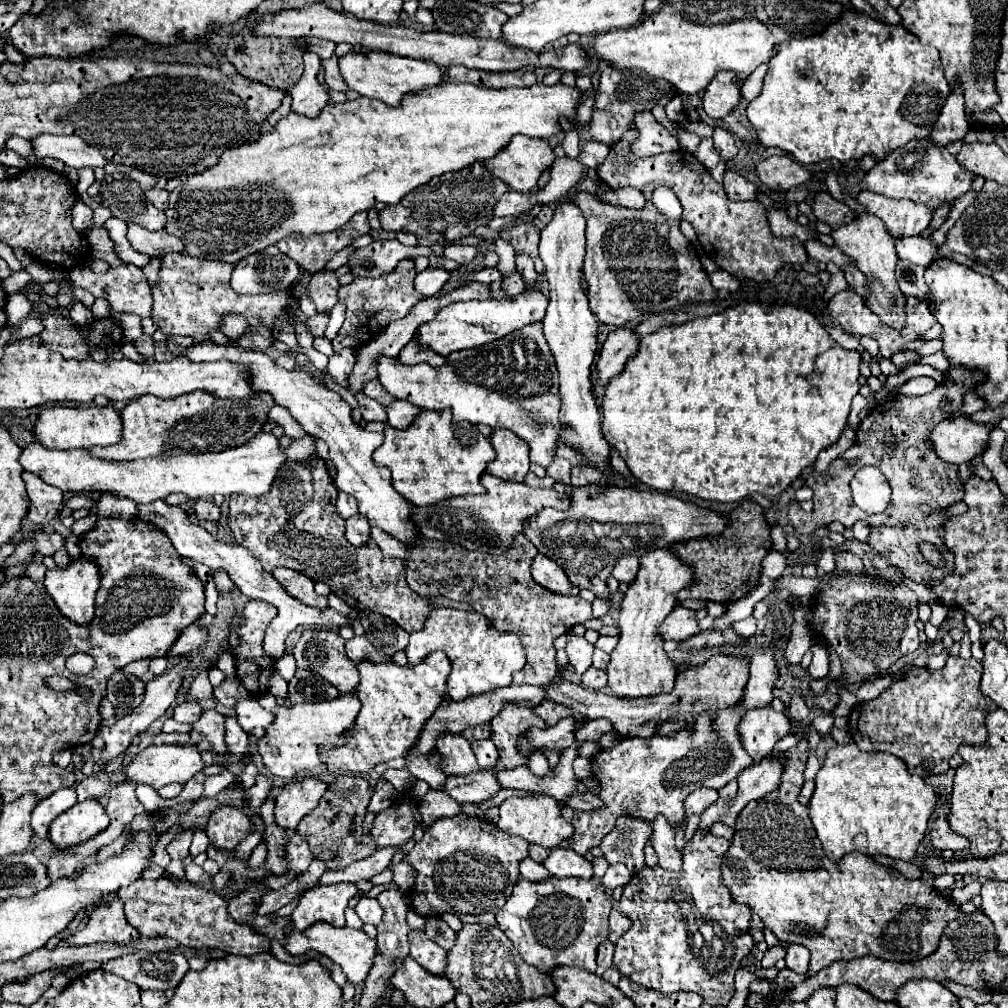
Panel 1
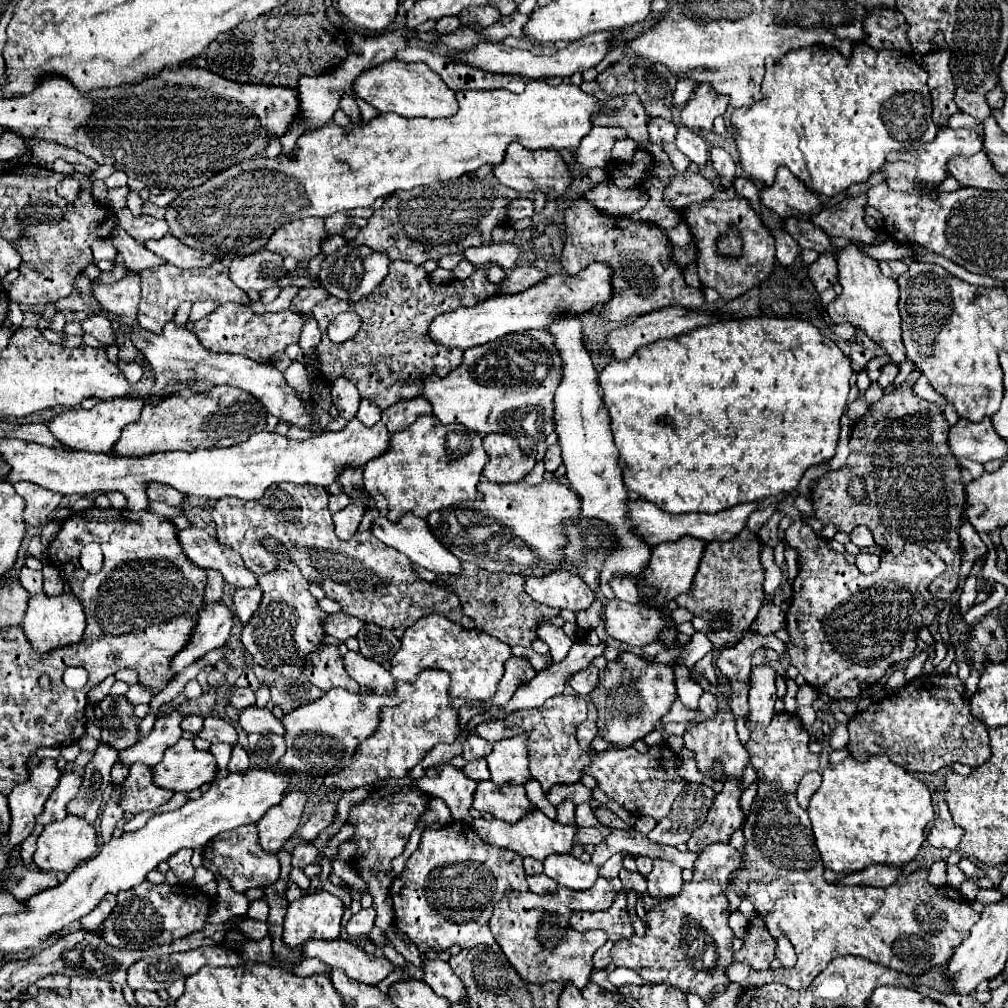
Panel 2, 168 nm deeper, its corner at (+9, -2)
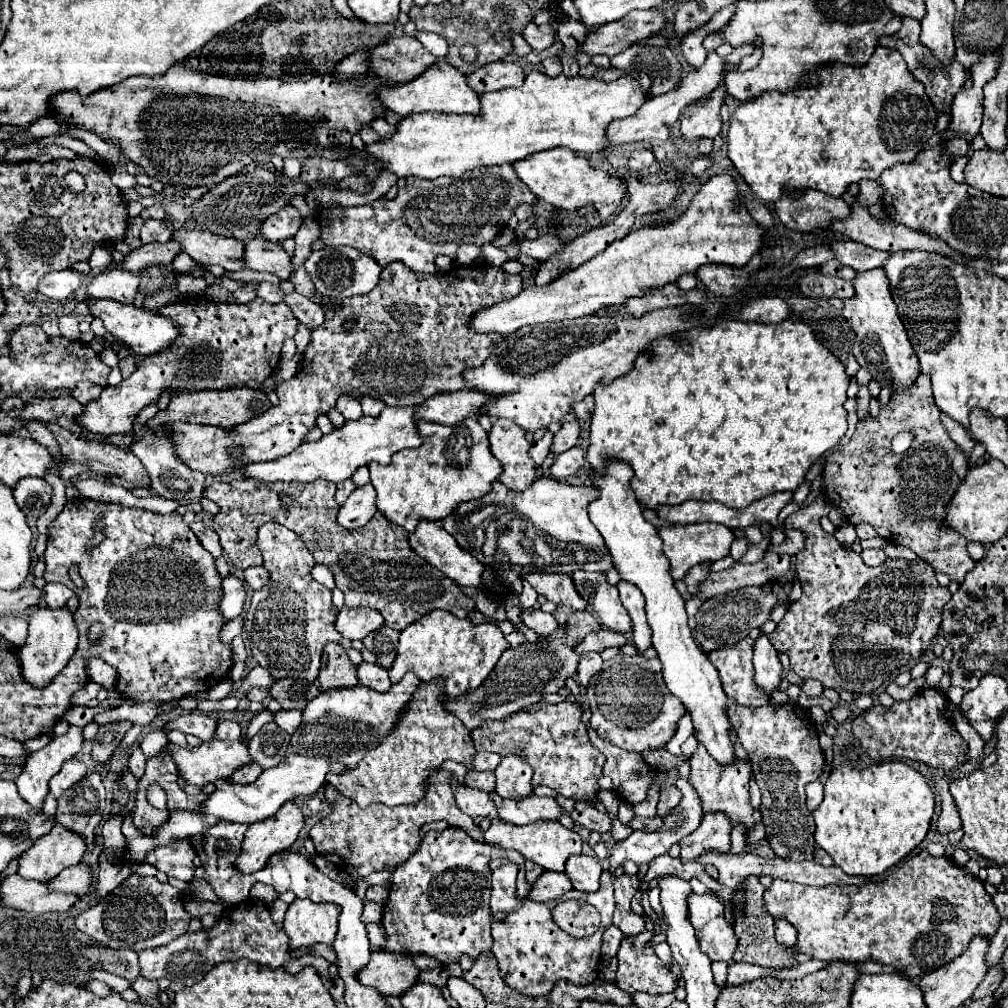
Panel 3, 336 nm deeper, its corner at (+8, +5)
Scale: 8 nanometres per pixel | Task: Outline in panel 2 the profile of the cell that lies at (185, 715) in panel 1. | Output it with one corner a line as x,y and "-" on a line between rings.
189,714
189,716
185,716
181,728
197,736
197,734
203,730
203,718
201,718
201,716
195,716
195,714

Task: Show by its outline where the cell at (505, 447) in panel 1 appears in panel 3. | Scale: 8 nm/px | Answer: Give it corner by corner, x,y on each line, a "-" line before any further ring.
496,419
488,439
492,455
502,463
498,481
512,491
524,491
536,477
534,463
528,457
530,443
524,431
510,419

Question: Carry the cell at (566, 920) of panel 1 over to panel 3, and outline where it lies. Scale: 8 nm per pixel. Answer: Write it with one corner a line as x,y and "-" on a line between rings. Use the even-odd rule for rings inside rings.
494,859
490,863
492,869
492,897
490,897
490,911
492,911
492,953
498,959
498,969
506,985
510,985
514,991
540,997
548,995
552,985
558,979
568,979
574,985
588,985
594,979
598,979
598,963
600,963
600,939
602,933
612,925
612,913
614,913
614,899
612,899
612,881
614,875
610,871
604,871
600,877
600,889
594,893
580,893
576,889
564,893
556,901
548,903
536,903
532,899
518,899
516,897
516,873
518,867
508,859
-
568,899
584,899
592,903
600,915
602,923
600,929
584,939
576,939
568,933
564,933
552,919
552,909
-
496,913
506,913
504,921
496,919

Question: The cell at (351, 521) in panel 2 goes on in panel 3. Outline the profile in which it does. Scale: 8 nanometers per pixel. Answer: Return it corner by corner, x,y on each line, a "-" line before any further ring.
368,483
364,487
358,487
352,491
352,495
346,499
346,503
338,511
338,523
344,529
358,529
366,525
374,513
378,511
376,507
376,491

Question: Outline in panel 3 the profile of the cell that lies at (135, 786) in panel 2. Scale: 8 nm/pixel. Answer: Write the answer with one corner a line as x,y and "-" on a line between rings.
138,747
138,749
134,749
134,751
132,751
132,757
130,757
130,763
128,763
130,773
132,773
136,779
140,779
140,777
142,777
142,773
145,771
145,765
146,757
142,755
140,747

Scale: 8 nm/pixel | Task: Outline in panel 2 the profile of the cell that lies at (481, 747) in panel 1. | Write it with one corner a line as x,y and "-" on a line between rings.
481,758
479,762
469,762
465,768
463,768
463,774
475,782
481,782
481,780
489,780
489,770
487,770
487,762

